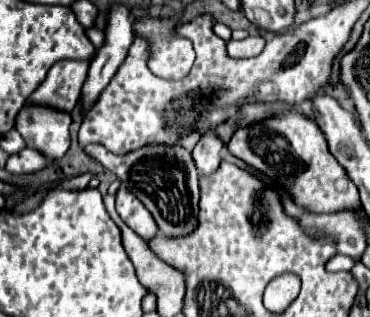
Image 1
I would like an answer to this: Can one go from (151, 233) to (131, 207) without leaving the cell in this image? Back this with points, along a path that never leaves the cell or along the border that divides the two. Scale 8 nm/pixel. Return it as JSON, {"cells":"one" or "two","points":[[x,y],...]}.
{"cells":"one","points":[[140,211]]}

